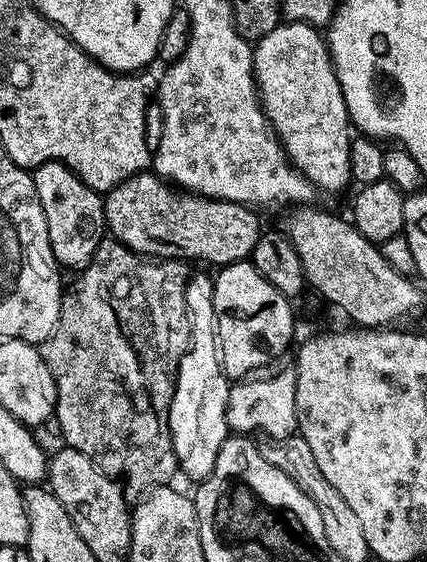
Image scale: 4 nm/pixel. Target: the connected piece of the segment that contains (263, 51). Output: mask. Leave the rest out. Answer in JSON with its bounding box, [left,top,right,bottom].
[254,21,352,192]

